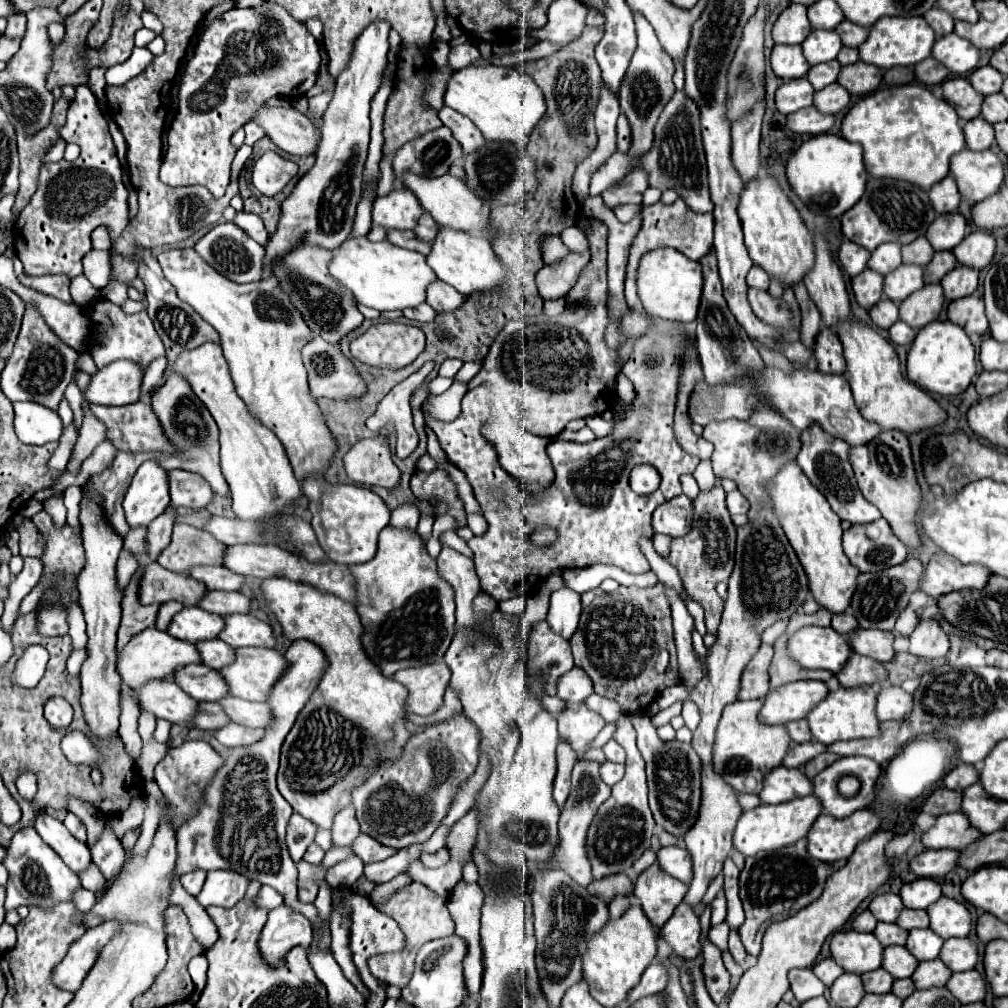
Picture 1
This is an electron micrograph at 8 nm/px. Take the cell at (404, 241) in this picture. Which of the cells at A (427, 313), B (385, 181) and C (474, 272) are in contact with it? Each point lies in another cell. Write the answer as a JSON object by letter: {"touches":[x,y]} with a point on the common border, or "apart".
{"A":"apart","B":"apart","C":{"touches":[431,249]}}

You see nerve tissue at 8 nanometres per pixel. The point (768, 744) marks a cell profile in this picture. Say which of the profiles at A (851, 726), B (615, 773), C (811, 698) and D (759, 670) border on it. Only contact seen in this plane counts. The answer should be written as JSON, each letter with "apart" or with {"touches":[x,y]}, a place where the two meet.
{"A":"apart","B":"apart","C":{"touches":[762,721]},"D":{"touches":[750,699]}}

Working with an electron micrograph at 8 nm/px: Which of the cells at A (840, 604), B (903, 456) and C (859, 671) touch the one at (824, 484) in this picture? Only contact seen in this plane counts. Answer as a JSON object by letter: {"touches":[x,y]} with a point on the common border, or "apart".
{"A":{"touches":[818,490]},"B":{"touches":[859,486]},"C":"apart"}

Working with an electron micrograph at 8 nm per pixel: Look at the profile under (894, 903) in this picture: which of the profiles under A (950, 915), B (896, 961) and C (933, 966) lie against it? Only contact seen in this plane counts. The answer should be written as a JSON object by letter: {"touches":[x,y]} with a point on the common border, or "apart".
{"A":"apart","B":"apart","C":"apart"}

